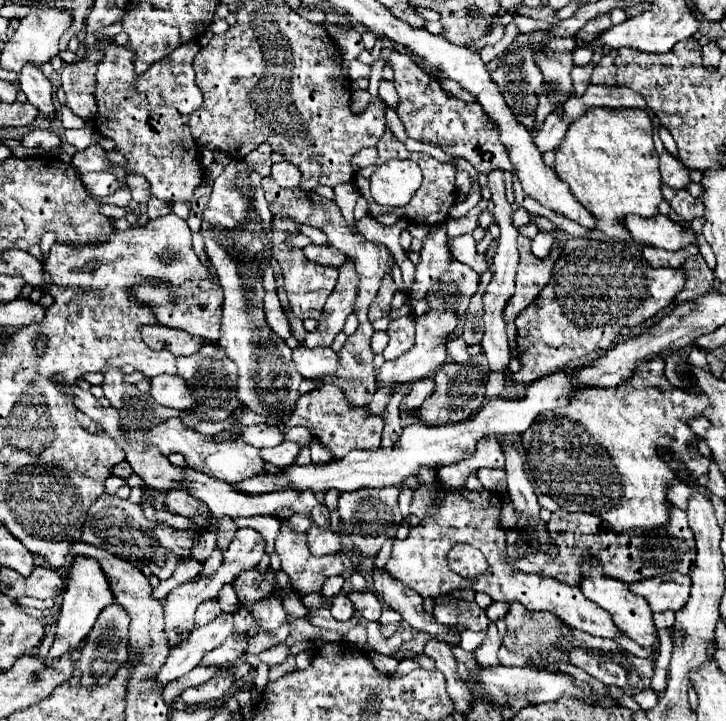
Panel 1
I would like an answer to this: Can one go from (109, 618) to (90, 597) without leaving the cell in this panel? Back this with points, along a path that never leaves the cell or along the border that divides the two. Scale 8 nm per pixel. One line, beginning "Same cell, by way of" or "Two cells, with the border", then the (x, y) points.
Two cells, with the border (85, 640), (92, 627), (94, 627), (94, 623), (100, 616), (100, 613), (115, 602)

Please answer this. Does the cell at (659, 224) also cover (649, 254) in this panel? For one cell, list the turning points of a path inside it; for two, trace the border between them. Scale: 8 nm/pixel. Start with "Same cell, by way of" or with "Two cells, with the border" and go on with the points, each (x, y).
Two cells, with the border (643, 248), (656, 248), (666, 251), (677, 251), (678, 249), (689, 247), (689, 244), (696, 242)

